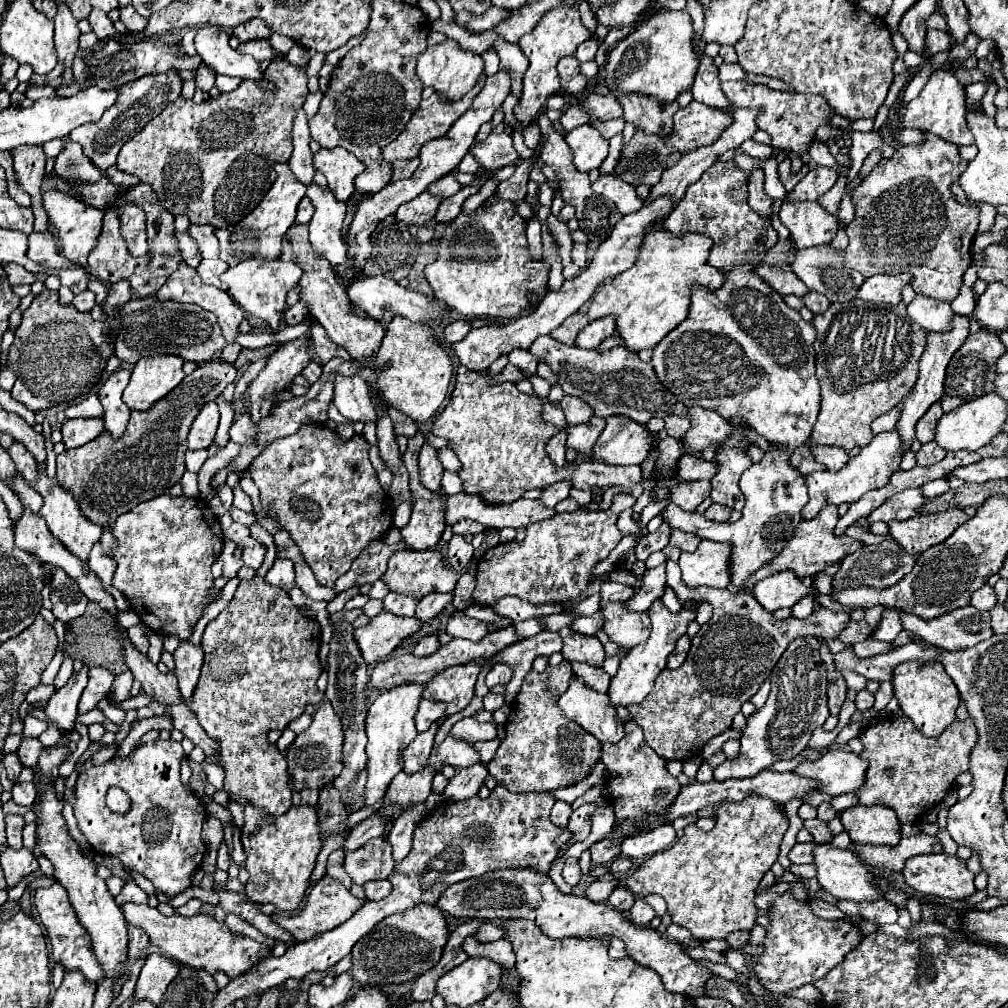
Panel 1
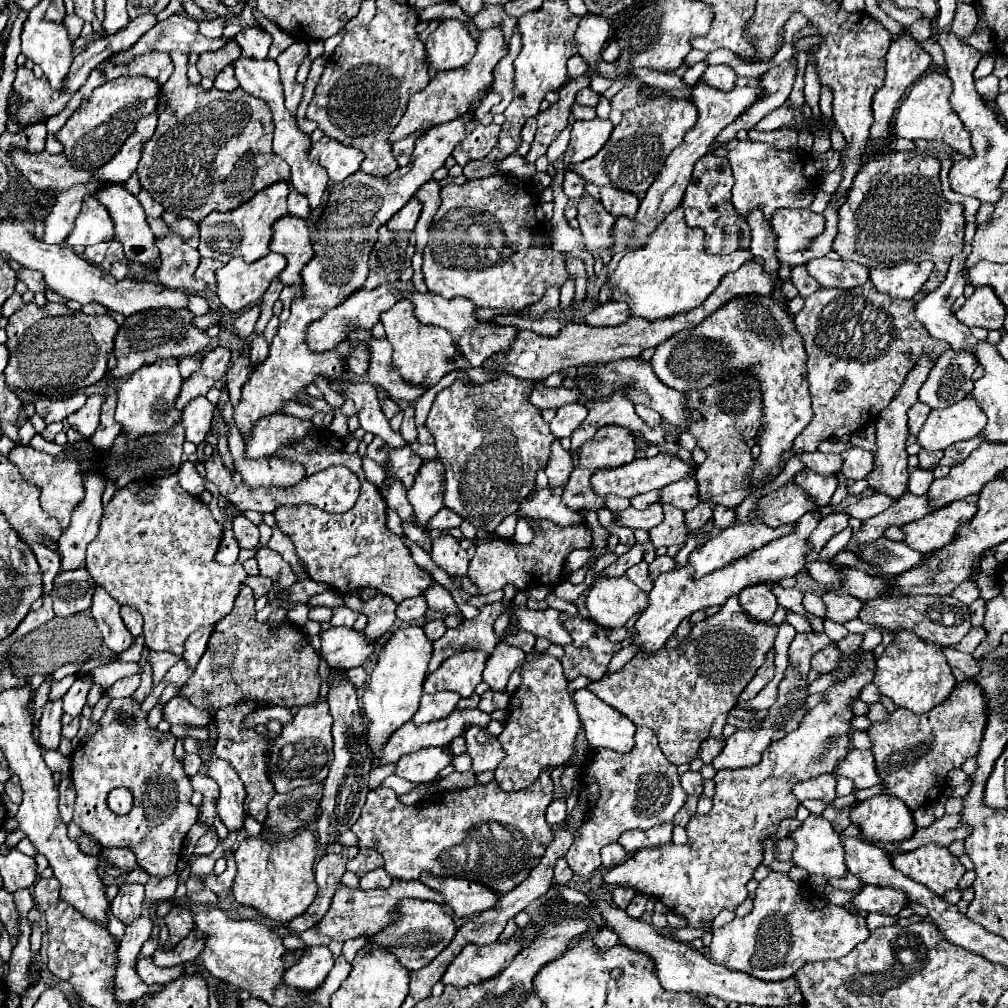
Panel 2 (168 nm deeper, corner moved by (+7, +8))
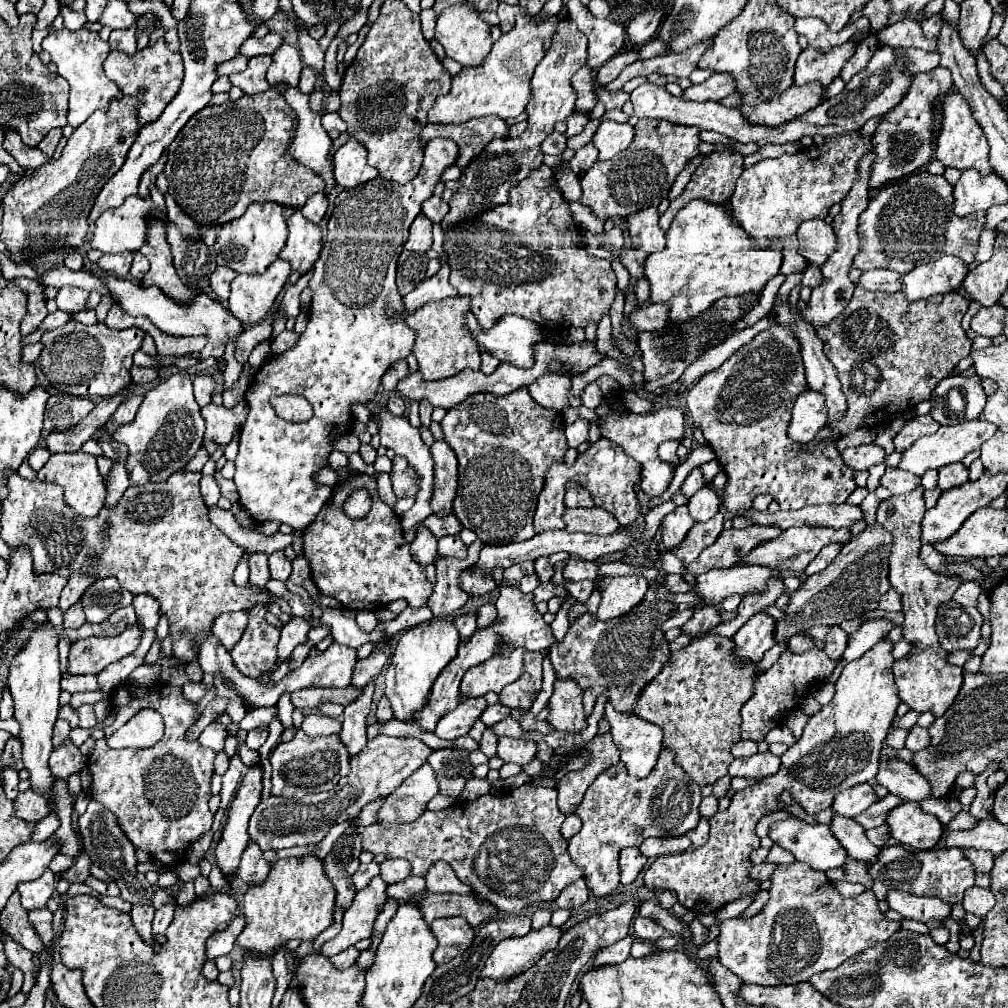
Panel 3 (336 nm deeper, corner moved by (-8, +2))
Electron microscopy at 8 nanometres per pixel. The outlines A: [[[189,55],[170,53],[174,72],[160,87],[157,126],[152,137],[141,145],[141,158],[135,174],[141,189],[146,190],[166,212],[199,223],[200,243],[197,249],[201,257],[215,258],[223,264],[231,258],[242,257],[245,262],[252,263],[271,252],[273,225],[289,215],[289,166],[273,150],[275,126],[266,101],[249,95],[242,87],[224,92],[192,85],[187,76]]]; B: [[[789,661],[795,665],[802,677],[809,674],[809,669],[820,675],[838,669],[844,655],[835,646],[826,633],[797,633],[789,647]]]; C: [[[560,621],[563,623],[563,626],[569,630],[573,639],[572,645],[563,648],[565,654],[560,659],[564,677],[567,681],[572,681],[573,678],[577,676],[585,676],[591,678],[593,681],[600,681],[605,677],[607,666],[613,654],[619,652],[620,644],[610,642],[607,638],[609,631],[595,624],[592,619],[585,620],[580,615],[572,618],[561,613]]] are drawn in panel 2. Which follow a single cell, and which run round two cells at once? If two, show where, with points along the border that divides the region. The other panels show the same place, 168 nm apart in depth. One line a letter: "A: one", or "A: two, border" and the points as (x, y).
A: two, border (288, 181), (280, 179), (264, 187), (239, 206), (229, 211), (211, 211), (198, 222)
B: two, border (834, 645), (830, 644), (820, 649), (810, 659), (810, 668)
C: one

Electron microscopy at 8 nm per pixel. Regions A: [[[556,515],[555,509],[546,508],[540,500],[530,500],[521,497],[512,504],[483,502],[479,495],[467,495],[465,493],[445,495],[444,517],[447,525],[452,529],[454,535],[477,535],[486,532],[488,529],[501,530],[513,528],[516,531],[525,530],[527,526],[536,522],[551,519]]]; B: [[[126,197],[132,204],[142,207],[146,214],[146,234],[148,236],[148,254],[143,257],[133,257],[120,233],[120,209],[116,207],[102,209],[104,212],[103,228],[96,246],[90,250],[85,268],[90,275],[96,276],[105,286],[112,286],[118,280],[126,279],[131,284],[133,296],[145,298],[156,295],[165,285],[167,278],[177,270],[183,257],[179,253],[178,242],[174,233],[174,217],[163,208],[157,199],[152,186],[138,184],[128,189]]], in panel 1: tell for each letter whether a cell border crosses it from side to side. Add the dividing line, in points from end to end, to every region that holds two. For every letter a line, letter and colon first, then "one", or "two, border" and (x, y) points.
A: two, border (449, 526), (456, 521), (467, 518), (478, 521), (486, 529)
B: one

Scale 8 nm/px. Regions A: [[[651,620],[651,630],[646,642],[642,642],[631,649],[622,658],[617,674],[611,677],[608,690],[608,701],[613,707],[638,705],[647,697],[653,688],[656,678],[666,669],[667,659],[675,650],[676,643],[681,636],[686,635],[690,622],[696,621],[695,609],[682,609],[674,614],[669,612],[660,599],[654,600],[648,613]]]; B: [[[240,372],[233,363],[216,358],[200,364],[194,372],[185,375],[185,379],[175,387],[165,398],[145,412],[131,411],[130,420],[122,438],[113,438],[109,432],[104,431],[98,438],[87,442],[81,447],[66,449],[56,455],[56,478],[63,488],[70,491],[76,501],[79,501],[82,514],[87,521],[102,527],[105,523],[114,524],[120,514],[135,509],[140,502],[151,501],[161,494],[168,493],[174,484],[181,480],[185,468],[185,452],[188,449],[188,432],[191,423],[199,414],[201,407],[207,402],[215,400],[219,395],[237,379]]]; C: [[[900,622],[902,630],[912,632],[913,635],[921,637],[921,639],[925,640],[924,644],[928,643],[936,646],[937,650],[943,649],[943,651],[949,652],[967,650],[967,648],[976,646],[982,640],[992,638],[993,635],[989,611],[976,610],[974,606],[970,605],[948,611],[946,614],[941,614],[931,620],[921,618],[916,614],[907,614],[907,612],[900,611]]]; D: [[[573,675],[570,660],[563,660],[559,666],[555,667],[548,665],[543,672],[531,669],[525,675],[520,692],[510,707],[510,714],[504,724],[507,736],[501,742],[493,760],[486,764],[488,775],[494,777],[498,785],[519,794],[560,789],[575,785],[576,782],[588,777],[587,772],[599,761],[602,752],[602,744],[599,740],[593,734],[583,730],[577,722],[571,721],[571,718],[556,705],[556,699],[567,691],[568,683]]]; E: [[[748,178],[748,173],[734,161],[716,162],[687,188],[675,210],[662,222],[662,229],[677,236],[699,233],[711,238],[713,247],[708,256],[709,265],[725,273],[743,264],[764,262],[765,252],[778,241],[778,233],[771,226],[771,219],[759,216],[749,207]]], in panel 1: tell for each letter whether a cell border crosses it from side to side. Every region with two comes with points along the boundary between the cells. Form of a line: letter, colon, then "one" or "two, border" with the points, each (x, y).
A: one
B: one
C: one
D: one
E: one

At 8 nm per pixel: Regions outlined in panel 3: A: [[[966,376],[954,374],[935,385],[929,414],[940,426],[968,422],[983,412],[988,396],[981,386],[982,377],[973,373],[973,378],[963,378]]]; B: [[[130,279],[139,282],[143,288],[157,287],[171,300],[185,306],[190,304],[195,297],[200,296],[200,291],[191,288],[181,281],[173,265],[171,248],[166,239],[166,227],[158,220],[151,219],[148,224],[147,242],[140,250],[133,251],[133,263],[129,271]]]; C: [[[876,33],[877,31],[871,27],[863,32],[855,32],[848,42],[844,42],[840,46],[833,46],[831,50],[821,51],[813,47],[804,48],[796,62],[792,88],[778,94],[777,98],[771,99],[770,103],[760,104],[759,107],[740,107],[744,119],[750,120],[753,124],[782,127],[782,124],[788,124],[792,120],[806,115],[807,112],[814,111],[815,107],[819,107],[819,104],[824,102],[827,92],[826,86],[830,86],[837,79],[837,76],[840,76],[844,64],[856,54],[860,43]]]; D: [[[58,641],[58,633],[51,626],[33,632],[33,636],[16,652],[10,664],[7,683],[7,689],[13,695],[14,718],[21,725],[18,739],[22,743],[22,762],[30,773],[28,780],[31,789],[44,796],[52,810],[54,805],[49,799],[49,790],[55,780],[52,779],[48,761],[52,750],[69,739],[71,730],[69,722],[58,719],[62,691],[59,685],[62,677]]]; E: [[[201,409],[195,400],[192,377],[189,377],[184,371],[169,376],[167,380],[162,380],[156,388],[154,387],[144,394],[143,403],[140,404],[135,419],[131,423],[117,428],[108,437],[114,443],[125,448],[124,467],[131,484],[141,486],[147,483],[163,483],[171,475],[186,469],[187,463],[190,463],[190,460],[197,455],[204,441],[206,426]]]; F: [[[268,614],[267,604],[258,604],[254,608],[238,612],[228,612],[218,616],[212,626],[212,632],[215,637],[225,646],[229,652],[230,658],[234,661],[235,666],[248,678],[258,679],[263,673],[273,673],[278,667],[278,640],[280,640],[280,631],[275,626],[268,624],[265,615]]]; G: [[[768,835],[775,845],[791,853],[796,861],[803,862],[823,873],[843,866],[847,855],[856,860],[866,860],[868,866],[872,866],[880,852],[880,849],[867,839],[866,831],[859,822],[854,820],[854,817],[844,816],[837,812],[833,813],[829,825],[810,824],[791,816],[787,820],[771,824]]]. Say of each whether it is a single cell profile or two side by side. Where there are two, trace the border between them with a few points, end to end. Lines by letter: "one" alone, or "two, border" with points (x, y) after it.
A: one
B: two, border (140, 250), (149, 263), (149, 268), (140, 282)
C: two, border (794, 85), (803, 85), (811, 80), (817, 80), (821, 84), (826, 85)
D: two, border (58, 719), (54, 723), (51, 735), (51, 742), (54, 748)
E: one
F: two, border (249, 609), (246, 625), (239, 639), (228, 651)
G: two, border (828, 825), (830, 832), (847, 854)

